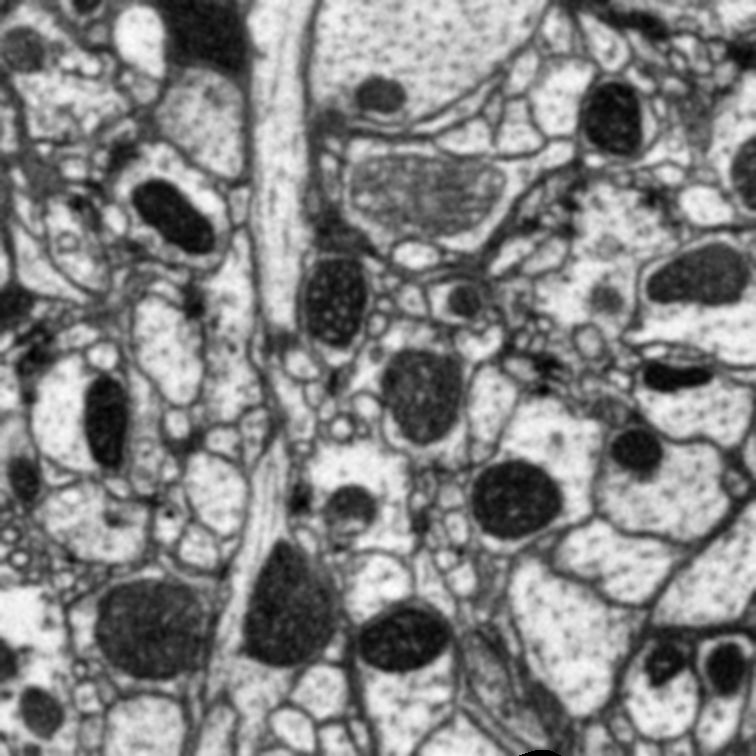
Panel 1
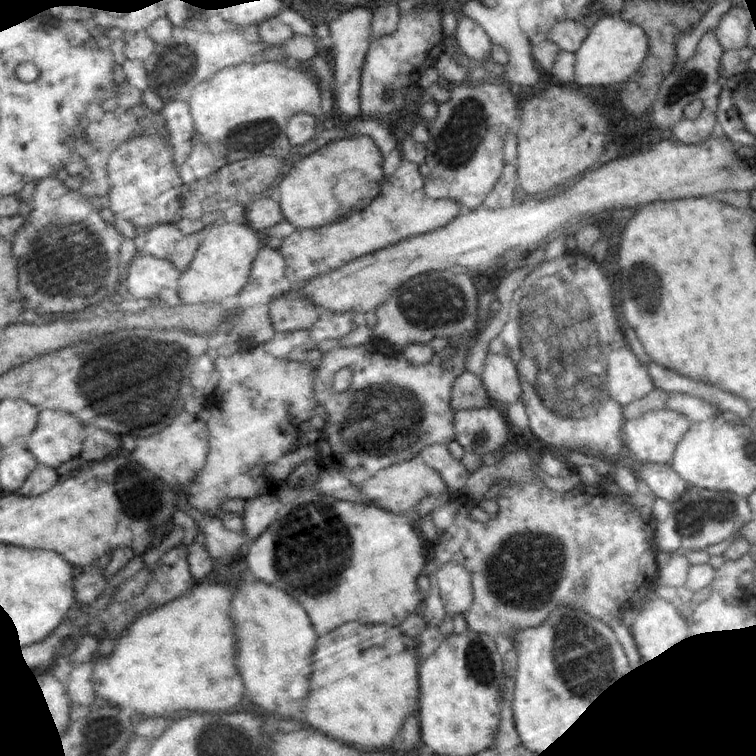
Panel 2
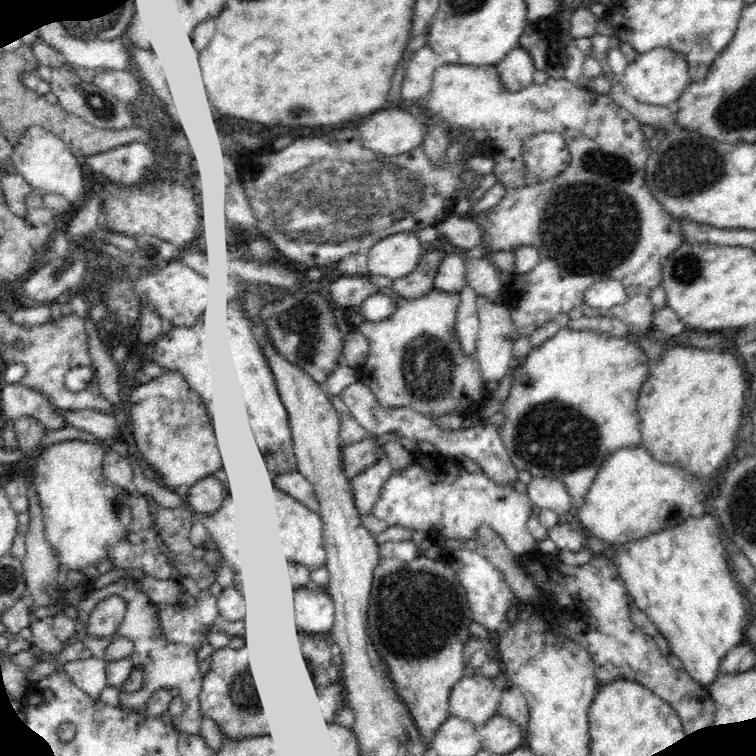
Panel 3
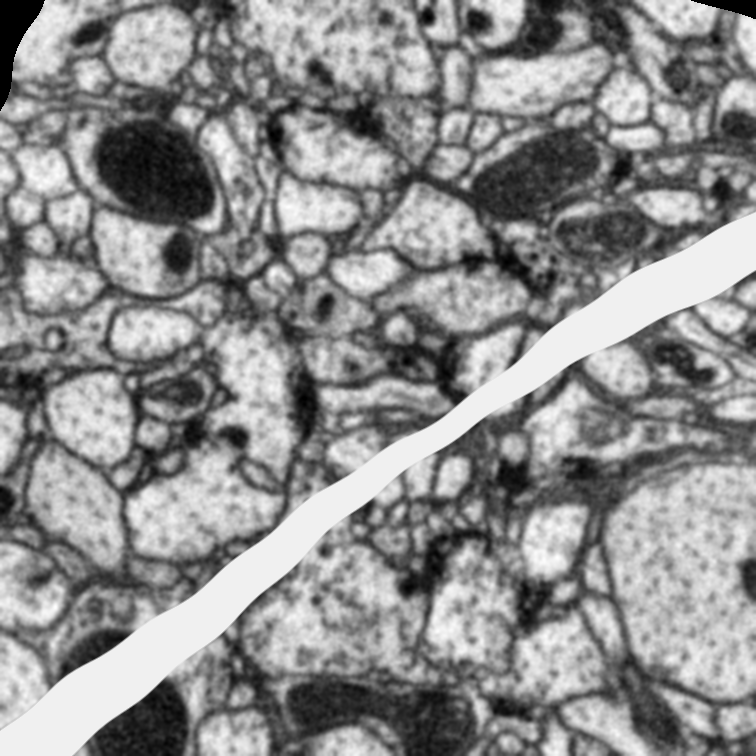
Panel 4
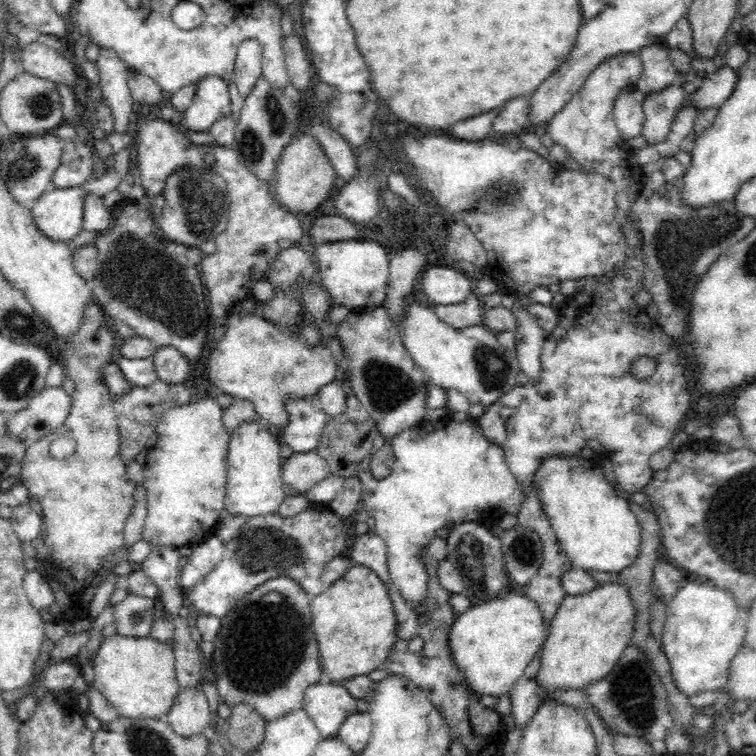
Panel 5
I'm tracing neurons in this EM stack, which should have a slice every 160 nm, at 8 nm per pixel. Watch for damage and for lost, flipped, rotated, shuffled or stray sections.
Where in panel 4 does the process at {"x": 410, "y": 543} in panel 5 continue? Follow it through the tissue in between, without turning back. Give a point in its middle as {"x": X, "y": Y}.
{"x": 180, "y": 518}

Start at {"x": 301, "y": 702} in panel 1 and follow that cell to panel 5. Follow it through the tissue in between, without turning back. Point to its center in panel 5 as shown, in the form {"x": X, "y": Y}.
{"x": 329, "y": 705}

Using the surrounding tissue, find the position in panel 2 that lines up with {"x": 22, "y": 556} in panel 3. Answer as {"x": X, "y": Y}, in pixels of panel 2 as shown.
{"x": 211, "y": 39}

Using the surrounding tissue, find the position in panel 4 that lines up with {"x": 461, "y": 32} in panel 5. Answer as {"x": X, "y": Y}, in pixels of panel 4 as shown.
{"x": 693, "y": 577}

